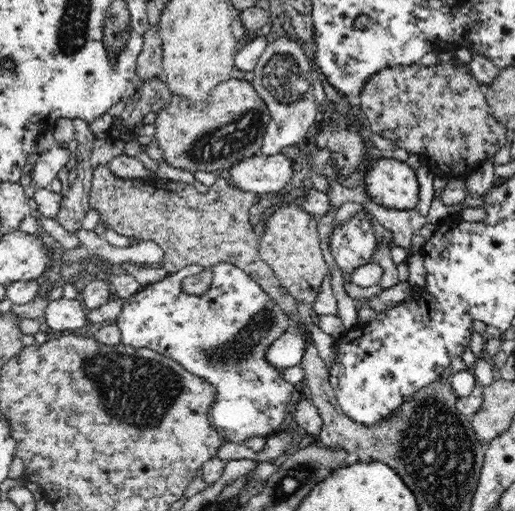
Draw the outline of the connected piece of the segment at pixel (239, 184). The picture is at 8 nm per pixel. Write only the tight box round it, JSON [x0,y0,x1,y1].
[229,154,295,195]

